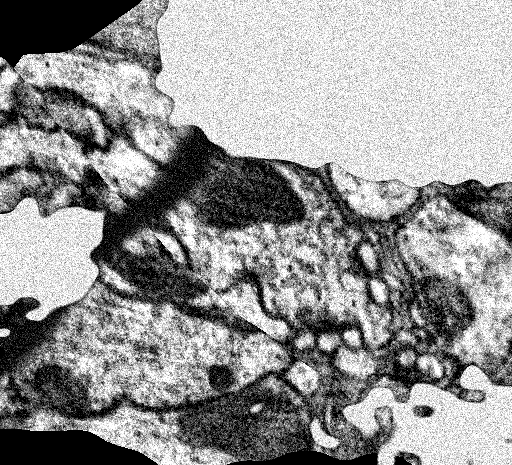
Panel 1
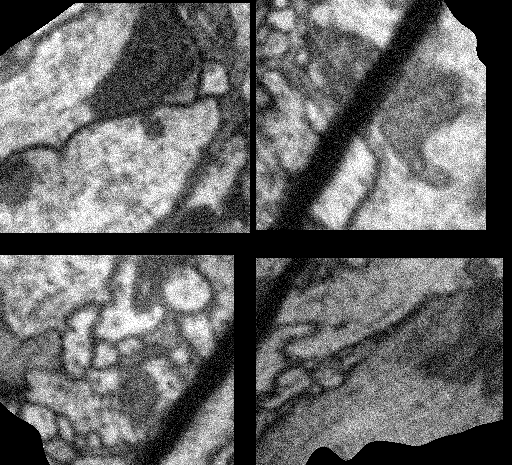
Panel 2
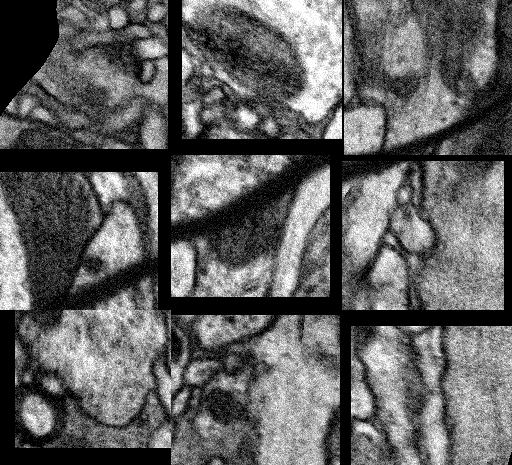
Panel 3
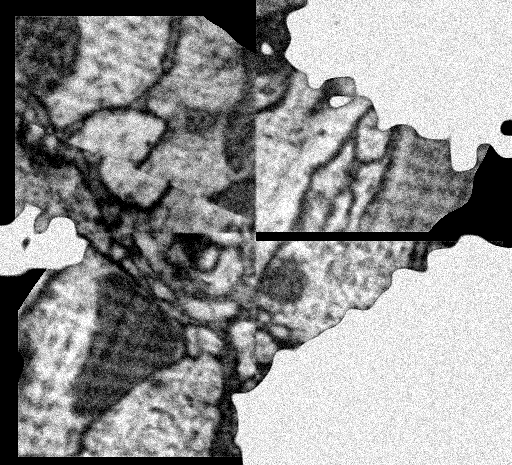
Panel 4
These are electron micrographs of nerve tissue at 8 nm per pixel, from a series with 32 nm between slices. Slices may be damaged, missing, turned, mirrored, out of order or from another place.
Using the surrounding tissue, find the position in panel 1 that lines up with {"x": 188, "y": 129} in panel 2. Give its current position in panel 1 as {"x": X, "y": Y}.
{"x": 248, "y": 354}

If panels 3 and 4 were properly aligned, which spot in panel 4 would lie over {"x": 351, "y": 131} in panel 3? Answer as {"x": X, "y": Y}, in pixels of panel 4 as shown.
{"x": 111, "y": 137}

